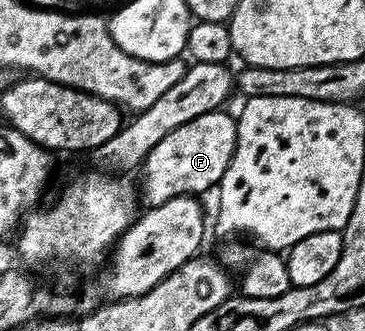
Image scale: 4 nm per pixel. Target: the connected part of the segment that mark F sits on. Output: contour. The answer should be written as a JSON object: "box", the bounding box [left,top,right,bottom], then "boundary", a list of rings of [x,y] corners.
{"box":[141,108,237,207],"boundary":[[[220,108],[213,112],[205,112],[205,116],[197,116],[197,120],[189,120],[189,124],[181,124],[181,128],[173,128],[153,152],[141,163],[143,170],[143,186],[141,182],[141,198],[147,201],[148,207],[165,204],[165,200],[173,200],[177,196],[203,196],[206,190],[214,191],[219,185],[221,176],[225,176],[225,168],[229,168],[229,160],[237,144],[237,118],[234,113],[226,114]]]}

